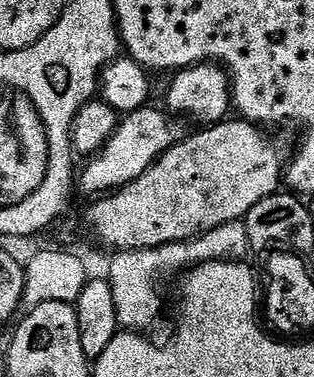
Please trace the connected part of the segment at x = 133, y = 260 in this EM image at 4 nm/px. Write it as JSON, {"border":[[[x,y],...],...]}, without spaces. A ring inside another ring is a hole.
{"border":[[[230,221],[213,231],[194,237],[192,241],[178,241],[156,249],[129,249],[119,251],[109,263],[106,280],[113,287],[113,303],[117,306],[117,319],[127,331],[147,331],[161,315],[161,281],[166,273],[178,274],[203,261],[226,261],[243,259],[249,253],[247,227],[243,221]]]}

